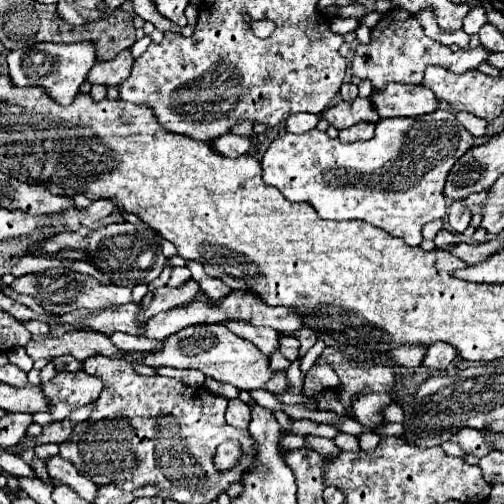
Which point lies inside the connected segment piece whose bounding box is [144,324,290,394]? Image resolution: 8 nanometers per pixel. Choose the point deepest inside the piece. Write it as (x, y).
(213, 349)

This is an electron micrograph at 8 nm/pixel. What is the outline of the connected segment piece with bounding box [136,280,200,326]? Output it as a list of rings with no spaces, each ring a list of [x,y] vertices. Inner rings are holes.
[[[190,280],[190,282],[186,282],[178,290],[176,288],[170,288],[170,286],[164,286],[164,288],[156,288],[156,290],[146,292],[144,298],[138,304],[140,310],[136,314],[136,322],[140,326],[144,326],[158,312],[166,312],[166,310],[176,308],[176,306],[186,306],[196,296],[198,290],[200,290],[198,282]]]

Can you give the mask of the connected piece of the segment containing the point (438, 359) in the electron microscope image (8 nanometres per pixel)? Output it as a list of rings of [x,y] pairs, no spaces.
[[[438,342],[430,348],[426,348],[426,356],[422,360],[422,366],[432,368],[432,370],[444,370],[454,360],[454,356],[456,356],[456,352],[454,352],[454,348],[450,348],[450,344]]]

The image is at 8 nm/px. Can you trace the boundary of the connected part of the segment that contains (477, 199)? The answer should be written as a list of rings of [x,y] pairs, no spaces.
[[[484,190],[484,192],[478,192],[478,194],[470,194],[466,200],[464,200],[464,204],[472,210],[472,214],[474,214],[474,218],[472,218],[472,226],[474,228],[478,228],[480,226],[480,218],[482,218],[482,212],[484,212],[484,200],[488,198],[488,192],[490,190]]]

